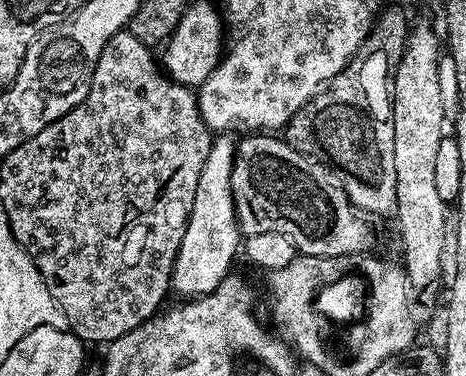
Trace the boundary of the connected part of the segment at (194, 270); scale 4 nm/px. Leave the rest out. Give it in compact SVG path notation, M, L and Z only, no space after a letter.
M220 134L213 139L210 154L206 154L206 162L202 166L202 174L198 174L194 206L190 210L186 234L182 234L182 246L172 271L171 291L177 292L180 298L205 296L215 290L222 281L228 279L233 271L232 259L238 256L242 248L242 233L236 221L236 203L232 197L232 171L237 141L230 137Z

